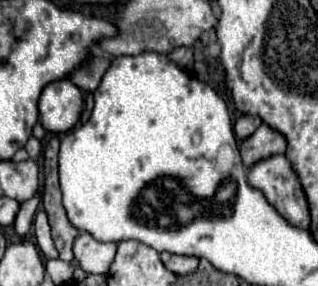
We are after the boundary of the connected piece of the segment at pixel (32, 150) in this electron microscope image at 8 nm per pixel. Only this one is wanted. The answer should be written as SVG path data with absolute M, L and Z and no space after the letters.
M29 138L29 142L27 142L27 146L25 146L25 150L27 150L27 154L29 154L29 158L31 160L39 160L41 158L41 154L43 154L43 144L37 140L37 138Z

